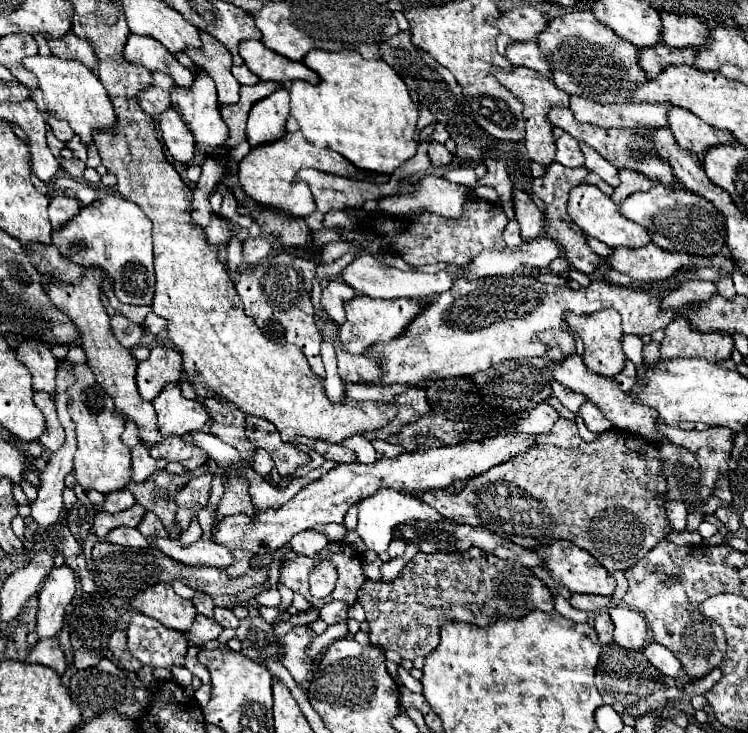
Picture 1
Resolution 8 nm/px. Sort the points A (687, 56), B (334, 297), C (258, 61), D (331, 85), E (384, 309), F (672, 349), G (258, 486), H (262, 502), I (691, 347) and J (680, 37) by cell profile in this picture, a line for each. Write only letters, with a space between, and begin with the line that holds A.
A
B
C
D
E
F I
G H
J

